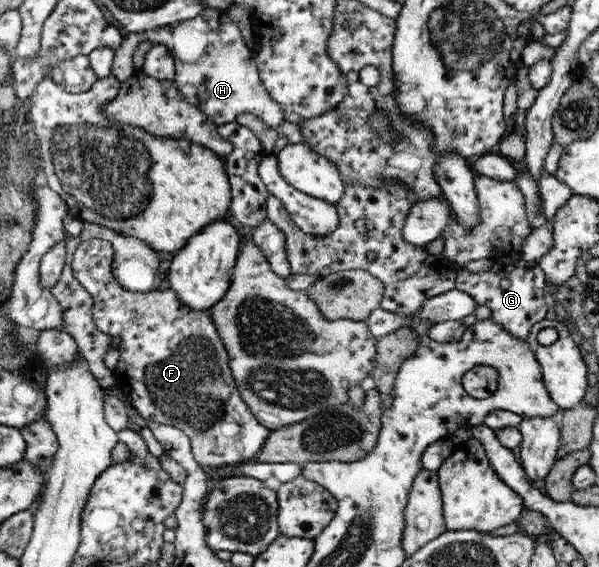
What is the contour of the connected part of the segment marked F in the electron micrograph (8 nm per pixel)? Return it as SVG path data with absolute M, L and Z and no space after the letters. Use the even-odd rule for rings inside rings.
M90 239L89 241L81 242L81 244L78 245L77 252L73 254L73 275L80 280L81 285L84 286L93 297L92 309L98 328L108 334L121 338L121 343L119 344L120 358L118 364L113 368L115 379L117 380L115 382L117 388L126 396L126 399L133 405L133 408L139 412L142 418L166 426L179 428L182 432L186 433L186 436L189 436L191 442L193 457L196 459L198 465L207 471L224 466L233 468L234 466L240 465L243 460L248 460L252 457L255 458L256 454L260 453L260 450L264 448L264 444L268 440L271 431L269 427L262 426L262 424L256 420L249 406L242 400L240 391L236 386L235 378L229 367L229 354L225 344L222 342L219 330L210 312L192 310L178 298L178 294L173 290L153 290L145 293L135 293L126 290L116 279L113 279L113 254L113 248L107 240Z

